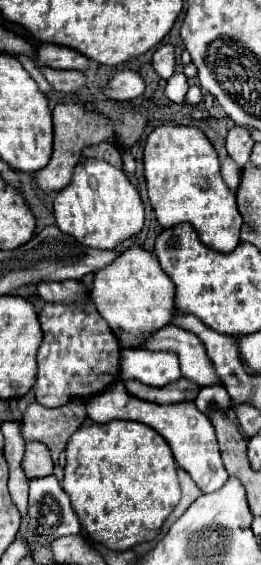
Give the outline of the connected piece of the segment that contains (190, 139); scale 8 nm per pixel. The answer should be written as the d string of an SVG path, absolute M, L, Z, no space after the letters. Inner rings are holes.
M156 127L148 135L144 147L144 179L160 227L166 229L178 223L190 223L200 241L210 249L220 253L236 249L240 243L242 217L234 193L220 177L218 155L198 127Z

